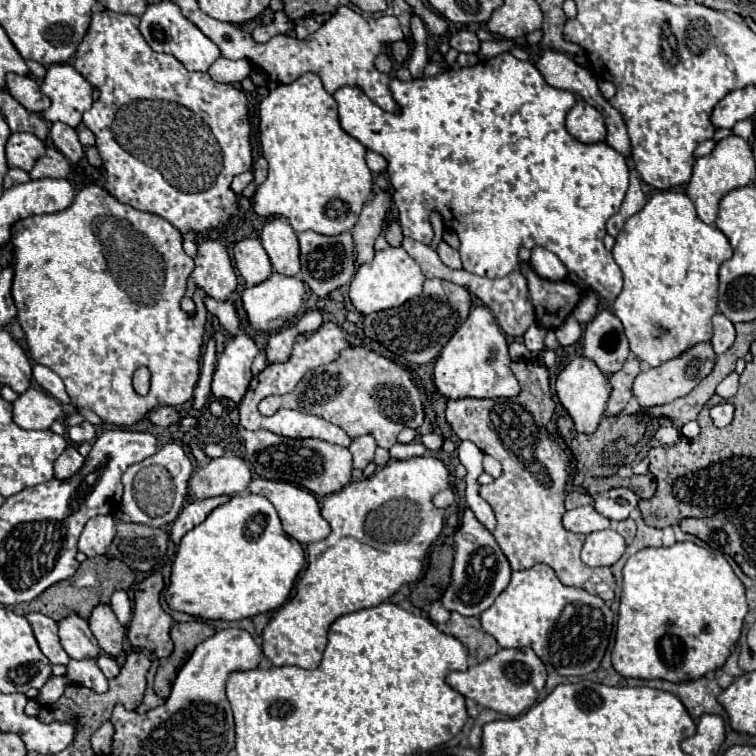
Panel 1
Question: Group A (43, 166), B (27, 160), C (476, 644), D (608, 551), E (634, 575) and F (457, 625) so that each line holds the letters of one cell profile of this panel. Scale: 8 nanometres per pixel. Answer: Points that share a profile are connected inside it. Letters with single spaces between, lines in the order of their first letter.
A
B
C F
D
E

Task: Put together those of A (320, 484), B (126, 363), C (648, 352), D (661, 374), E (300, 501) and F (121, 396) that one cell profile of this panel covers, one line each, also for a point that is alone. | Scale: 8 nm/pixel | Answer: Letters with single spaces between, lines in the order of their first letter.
A
B F
C
D
E

